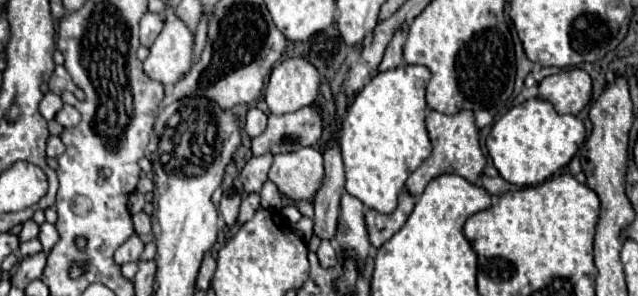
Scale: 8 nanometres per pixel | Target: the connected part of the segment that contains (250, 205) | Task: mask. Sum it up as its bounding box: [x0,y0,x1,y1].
[237,195,259,225]

